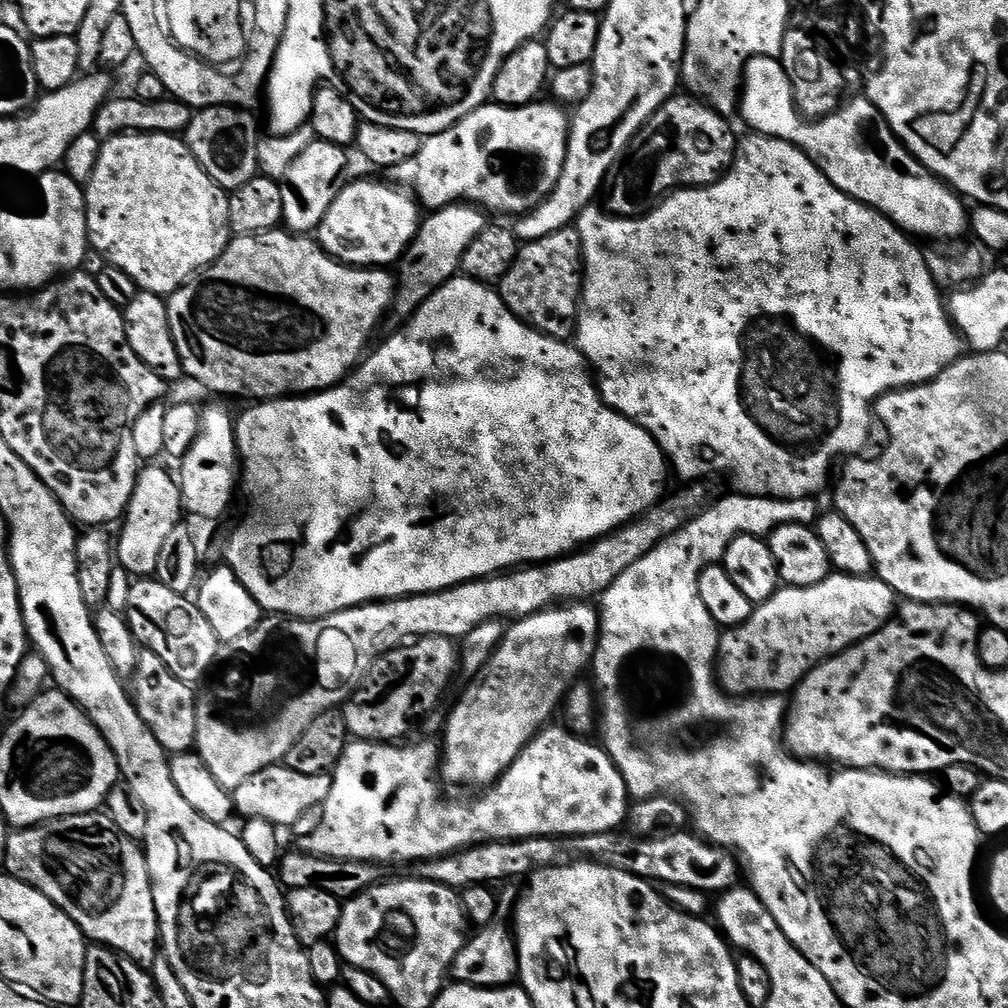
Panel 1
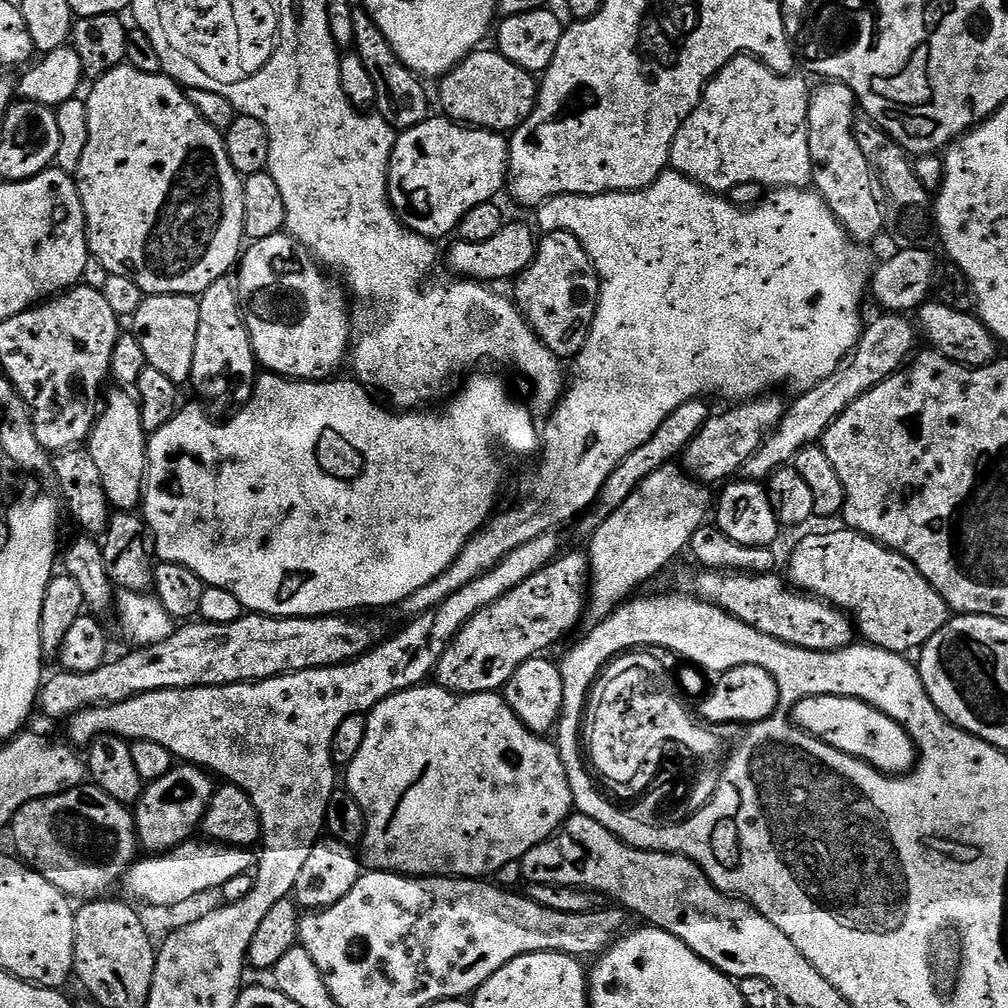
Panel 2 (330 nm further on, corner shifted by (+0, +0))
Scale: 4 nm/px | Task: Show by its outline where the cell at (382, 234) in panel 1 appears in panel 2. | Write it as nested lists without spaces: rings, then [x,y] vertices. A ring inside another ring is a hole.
[[[429,118],[423,120],[418,126],[413,128],[405,128],[397,135],[396,145],[392,151],[392,157],[388,163],[388,200],[392,203],[392,209],[396,215],[400,217],[400,221],[404,227],[409,228],[412,232],[417,232],[420,236],[426,236],[429,240],[436,242],[439,241],[439,236],[448,236],[457,231],[460,226],[460,219],[465,216],[470,210],[474,210],[474,206],[482,206],[489,203],[501,191],[502,193],[506,188],[506,181],[508,178],[508,145],[509,141],[505,139],[499,132],[494,132],[486,128],[474,128],[465,126],[463,124],[455,123],[447,118]]]

